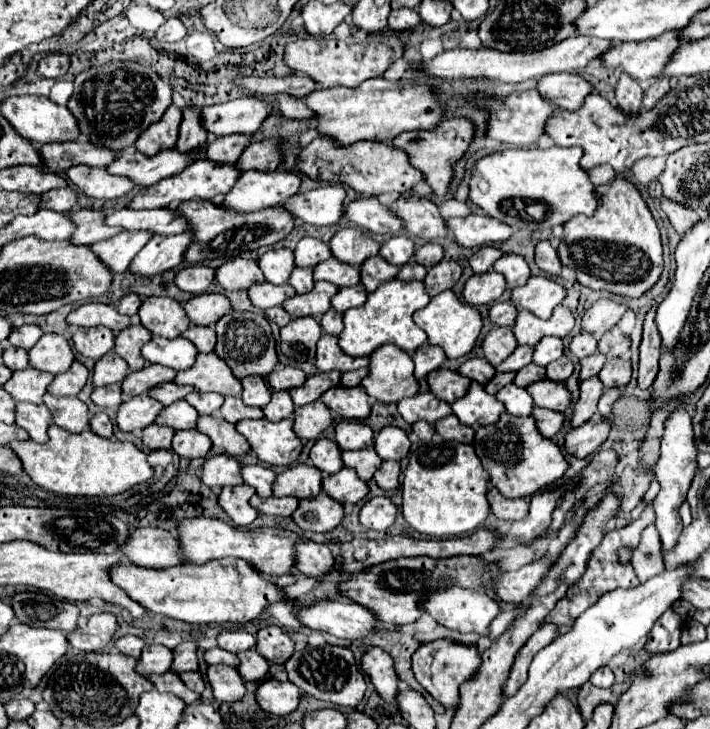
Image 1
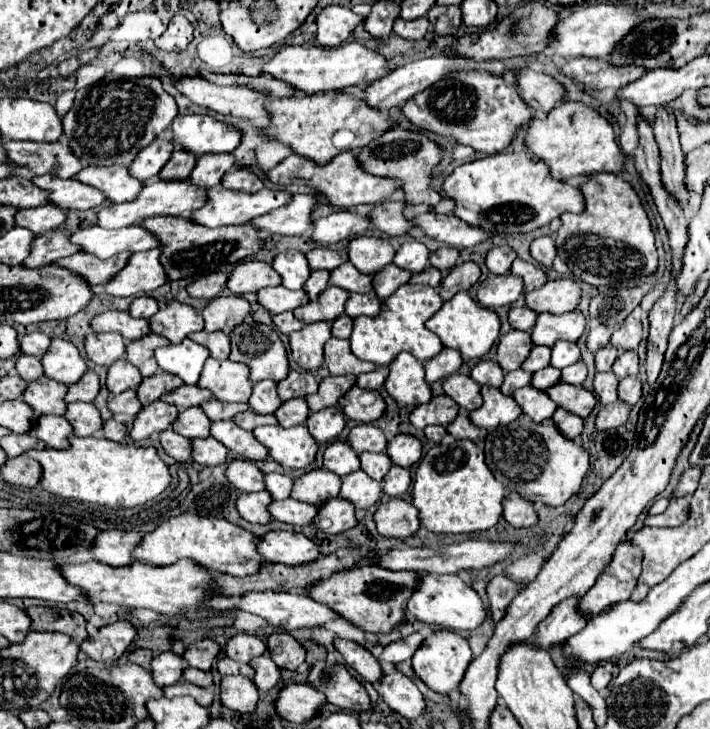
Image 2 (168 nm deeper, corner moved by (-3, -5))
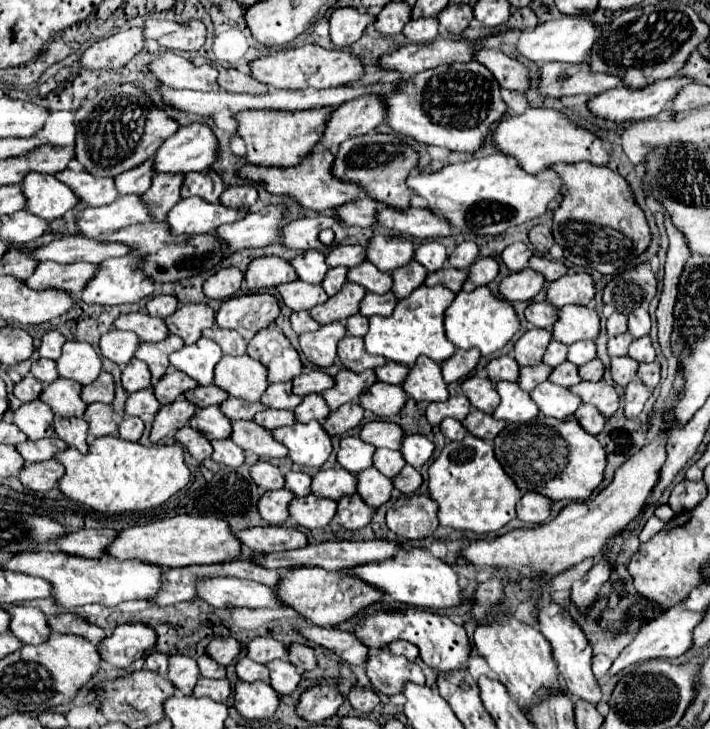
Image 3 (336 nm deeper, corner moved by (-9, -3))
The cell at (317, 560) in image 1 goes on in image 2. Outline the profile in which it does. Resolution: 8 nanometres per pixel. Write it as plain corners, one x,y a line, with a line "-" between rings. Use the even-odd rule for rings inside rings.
268,532
262,536
258,548
268,562
288,566
302,566
318,560
320,556
318,546
298,532

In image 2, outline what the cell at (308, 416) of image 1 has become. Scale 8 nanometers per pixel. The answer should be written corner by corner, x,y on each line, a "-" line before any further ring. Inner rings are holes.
338,406
324,408
316,414
310,414
306,420
308,432
316,442
330,442
334,436
338,436
344,428
344,414

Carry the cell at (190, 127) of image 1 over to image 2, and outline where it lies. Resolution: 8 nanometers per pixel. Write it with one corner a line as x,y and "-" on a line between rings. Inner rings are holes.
176,150
176,152
172,152
166,166
160,170
160,178
164,178
164,180
170,180
170,178
186,180
190,176
194,164
196,164
196,156
192,152

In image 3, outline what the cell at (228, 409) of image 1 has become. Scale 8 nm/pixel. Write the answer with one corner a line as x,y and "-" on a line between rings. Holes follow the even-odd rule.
262,410
256,414
254,422
258,422
260,426
268,428
268,430
274,430
274,428
280,428
280,426
292,426
296,420
294,420
294,412
292,410

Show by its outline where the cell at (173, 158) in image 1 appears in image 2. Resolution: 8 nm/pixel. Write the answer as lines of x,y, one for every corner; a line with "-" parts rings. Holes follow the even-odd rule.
118,164
100,166
100,168
88,166
78,174
78,180
94,188
100,188
112,202
130,202
144,188
144,182
136,180
128,168

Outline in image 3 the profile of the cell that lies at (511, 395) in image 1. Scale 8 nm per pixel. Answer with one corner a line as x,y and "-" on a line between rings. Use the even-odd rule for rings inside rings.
542,382
530,396
544,416
552,416
558,420
572,416
582,406
582,398
574,396
568,388
556,386
552,382

